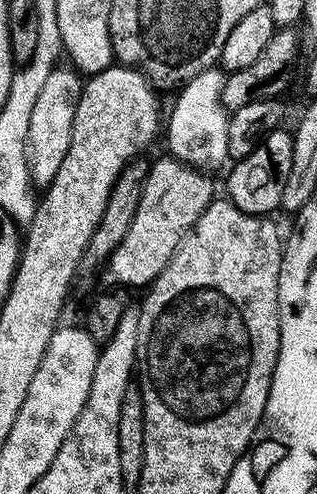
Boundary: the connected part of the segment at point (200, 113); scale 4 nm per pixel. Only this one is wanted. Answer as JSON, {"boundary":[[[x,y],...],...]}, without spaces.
{"boundary":[[[210,68],[199,72],[180,87],[181,95],[169,114],[169,150],[168,153],[178,162],[194,168],[204,167],[205,158],[216,154],[225,154],[229,144],[230,115],[221,102],[221,93],[225,91],[227,74],[224,69]]]}

